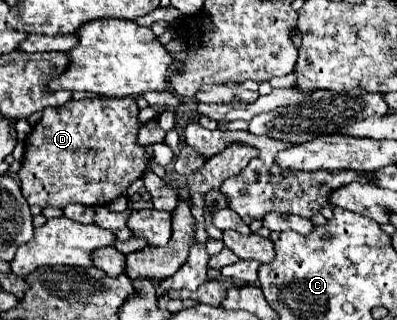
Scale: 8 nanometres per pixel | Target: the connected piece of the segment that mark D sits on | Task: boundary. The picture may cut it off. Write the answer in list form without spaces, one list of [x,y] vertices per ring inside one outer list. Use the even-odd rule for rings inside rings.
[[[134,97],[122,99],[82,99],[70,101],[62,107],[48,107],[44,109],[44,117],[36,123],[26,137],[24,145],[24,159],[22,169],[18,171],[22,195],[28,205],[38,207],[66,207],[68,203],[82,203],[82,205],[108,205],[110,201],[126,195],[130,183],[140,179],[152,159],[150,147],[140,147],[136,143],[136,135],[140,129],[138,121],[138,107]]]

